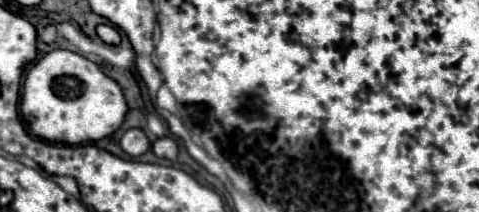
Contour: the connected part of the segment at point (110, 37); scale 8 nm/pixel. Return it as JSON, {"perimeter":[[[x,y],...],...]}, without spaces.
{"perimeter":[[[98,25],[96,31],[98,31],[98,37],[104,43],[108,43],[108,45],[120,45],[120,33],[114,27],[110,27],[110,25]]]}

